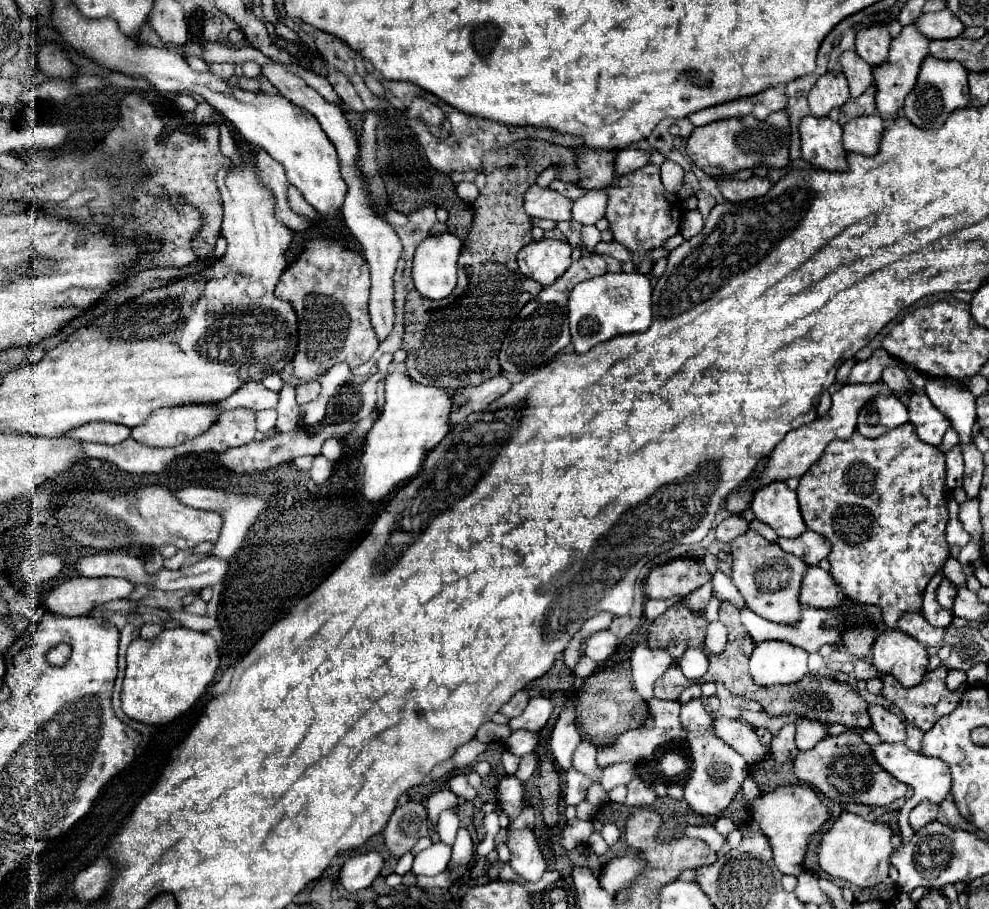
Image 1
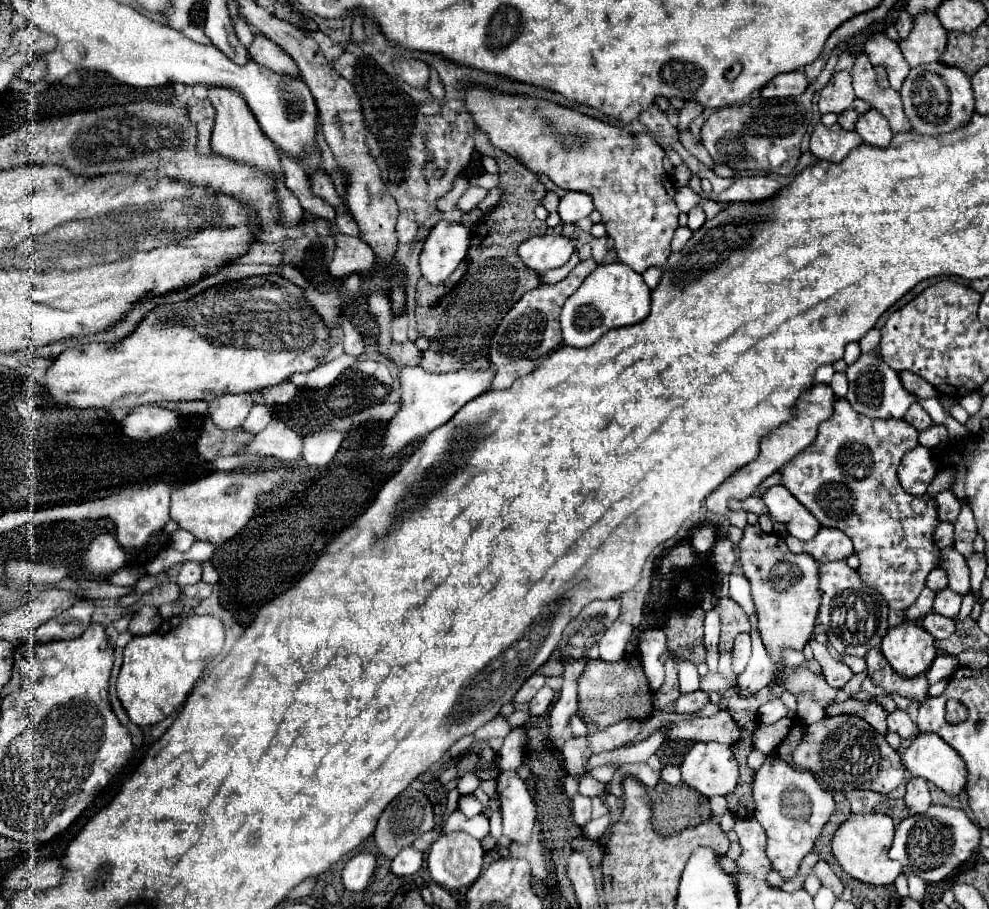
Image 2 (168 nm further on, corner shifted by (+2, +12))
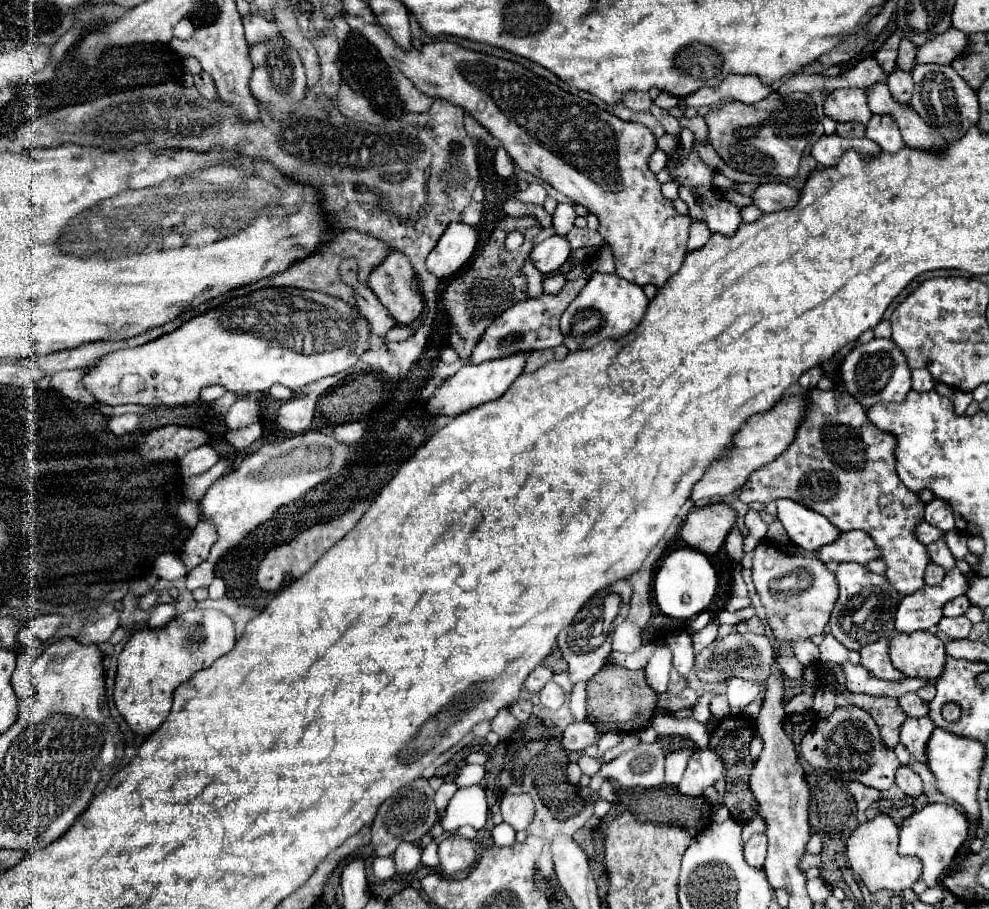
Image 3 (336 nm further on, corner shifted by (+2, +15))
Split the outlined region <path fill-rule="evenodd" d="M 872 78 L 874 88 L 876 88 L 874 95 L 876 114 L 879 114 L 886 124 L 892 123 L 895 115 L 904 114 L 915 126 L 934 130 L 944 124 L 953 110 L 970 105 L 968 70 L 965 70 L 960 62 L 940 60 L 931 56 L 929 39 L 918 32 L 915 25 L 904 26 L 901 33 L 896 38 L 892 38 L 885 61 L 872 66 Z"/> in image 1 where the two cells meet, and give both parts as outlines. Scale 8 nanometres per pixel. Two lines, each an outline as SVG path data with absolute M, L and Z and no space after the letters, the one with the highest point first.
M915 25L904 26L901 33L892 38L885 61L872 66L873 85L876 88L874 106L886 124L892 123L895 115L903 114L904 100L915 87L921 63L930 56L929 39L916 30Z
M930 55L923 59L915 87L905 97L902 111L915 126L934 130L944 124L953 110L969 105L968 70L965 70L960 62L940 60Z

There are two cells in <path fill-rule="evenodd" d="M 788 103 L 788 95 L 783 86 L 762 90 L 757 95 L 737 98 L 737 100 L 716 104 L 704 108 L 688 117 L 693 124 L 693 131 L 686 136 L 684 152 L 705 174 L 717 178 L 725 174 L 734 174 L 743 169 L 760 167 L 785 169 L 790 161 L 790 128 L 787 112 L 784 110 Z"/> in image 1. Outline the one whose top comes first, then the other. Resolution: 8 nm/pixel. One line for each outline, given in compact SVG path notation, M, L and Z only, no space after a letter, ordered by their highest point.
M783 86L762 90L757 95L737 98L737 100L716 104L704 108L688 117L693 127L704 126L718 120L754 116L757 120L766 120L770 114L784 110L788 103L788 95Z
M779 110L770 114L766 120L746 116L694 127L690 135L686 136L684 152L686 157L692 160L692 165L714 178L747 168L785 169L790 161L790 128L787 112Z

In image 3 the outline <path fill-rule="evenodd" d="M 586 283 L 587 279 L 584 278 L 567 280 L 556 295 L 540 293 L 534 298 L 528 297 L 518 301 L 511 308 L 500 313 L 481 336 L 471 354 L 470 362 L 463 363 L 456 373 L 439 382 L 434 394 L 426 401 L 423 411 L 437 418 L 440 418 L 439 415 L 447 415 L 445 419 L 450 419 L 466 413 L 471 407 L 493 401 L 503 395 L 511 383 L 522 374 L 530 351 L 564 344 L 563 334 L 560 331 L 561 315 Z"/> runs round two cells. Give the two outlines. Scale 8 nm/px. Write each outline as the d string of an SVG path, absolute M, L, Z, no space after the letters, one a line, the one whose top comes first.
M577 278L567 280L564 287L556 295L540 295L523 301L518 301L505 312L500 313L477 343L473 354L471 354L470 364L484 363L484 361L493 361L493 359L504 359L516 354L528 354L536 349L548 349L564 344L562 331L560 331L560 318L564 309L571 304L571 301L579 295L581 289L587 283L587 279Z
M516 354L512 357L504 359L493 359L493 361L484 361L479 364L462 364L456 373L450 375L443 381L439 382L439 386L423 407L423 411L427 415L440 418L439 415L447 415L445 419L450 419L466 413L471 407L493 401L509 389L511 383L522 374L525 361L528 354Z

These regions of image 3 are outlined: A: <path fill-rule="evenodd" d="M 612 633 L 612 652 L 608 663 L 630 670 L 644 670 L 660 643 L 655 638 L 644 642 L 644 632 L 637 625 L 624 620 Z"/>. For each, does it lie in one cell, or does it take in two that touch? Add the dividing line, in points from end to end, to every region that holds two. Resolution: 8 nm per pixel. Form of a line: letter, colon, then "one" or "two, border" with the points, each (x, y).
A: two, border (644, 642), (632, 652), (612, 651)

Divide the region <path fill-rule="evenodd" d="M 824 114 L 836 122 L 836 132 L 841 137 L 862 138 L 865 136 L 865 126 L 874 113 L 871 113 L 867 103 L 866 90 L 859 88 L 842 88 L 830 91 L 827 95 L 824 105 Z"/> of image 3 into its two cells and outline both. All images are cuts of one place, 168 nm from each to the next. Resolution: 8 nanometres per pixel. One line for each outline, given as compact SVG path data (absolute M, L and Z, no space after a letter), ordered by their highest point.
M859 88L830 91L824 101L823 111L835 122L859 122L864 126L874 115L869 110L866 90Z
M836 122L836 132L841 137L862 138L865 136L865 126L859 122Z

